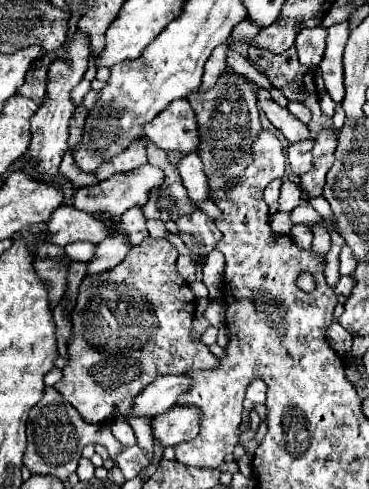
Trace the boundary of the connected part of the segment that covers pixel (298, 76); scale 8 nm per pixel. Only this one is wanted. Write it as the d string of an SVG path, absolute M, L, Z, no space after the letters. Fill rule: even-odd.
M250 47L248 49L248 57L254 65L260 67L260 71L264 71L264 75L270 79L272 87L282 91L290 101L300 101L304 103L310 111L312 111L312 123L308 123L308 129L322 129L322 127L330 127L332 125L332 119L326 117L318 105L318 93L316 93L316 85L314 85L314 73L316 73L316 67L304 67L300 65L298 61L298 55L296 55L296 47L290 47L288 51L284 51L282 55L274 55L266 49L260 49L260 47Z

